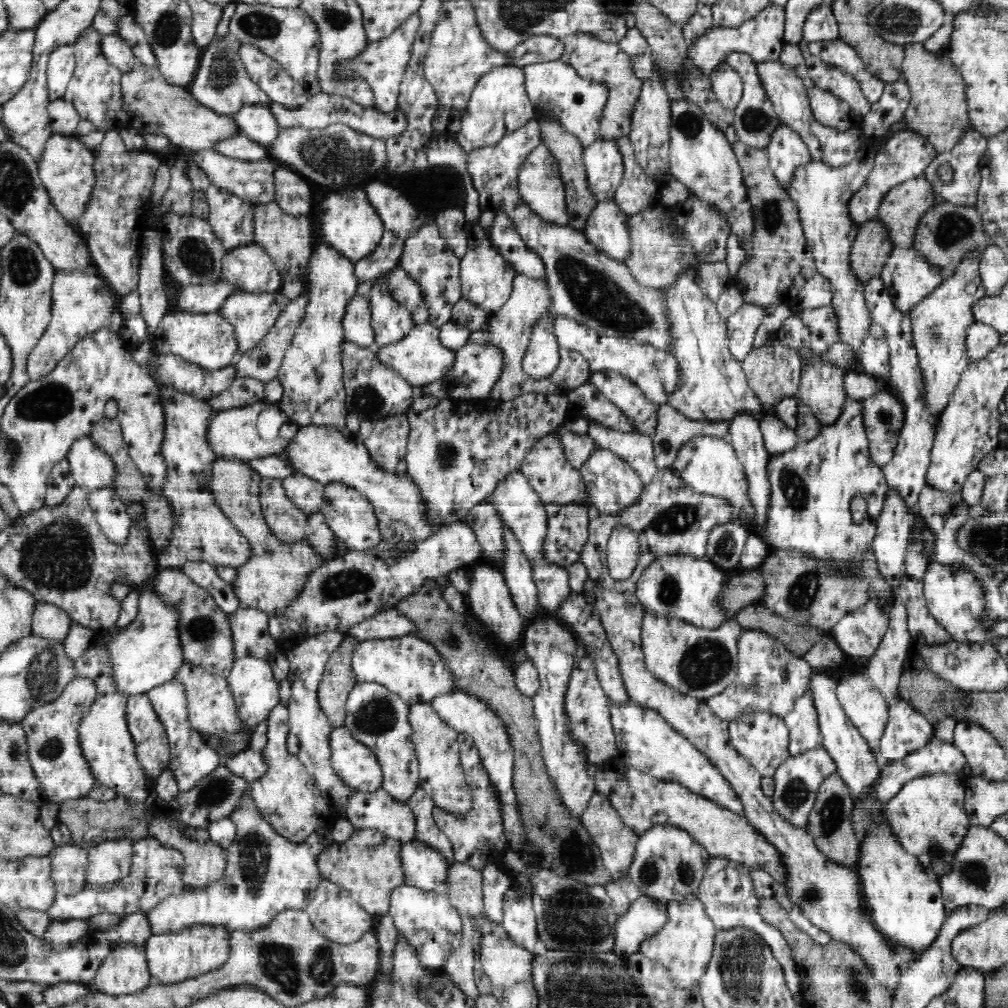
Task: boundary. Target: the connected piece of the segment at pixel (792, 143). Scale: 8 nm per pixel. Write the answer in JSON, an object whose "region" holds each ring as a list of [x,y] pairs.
{"region":[[[788,125],[776,128],[770,142],[764,148],[770,168],[781,186],[787,190],[795,168],[812,160],[806,143]]]}

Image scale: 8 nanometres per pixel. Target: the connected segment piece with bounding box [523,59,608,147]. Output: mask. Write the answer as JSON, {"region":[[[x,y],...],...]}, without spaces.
{"region":[[[560,59],[523,67],[525,89],[534,108],[543,108],[547,116],[556,116],[560,125],[580,139],[586,147],[594,144],[600,134],[600,119],[607,104],[607,91],[603,82],[582,78],[576,69]]]}

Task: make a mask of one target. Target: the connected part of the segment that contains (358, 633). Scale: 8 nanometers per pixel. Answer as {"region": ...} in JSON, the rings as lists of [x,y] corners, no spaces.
{"region":[[[395,607],[374,613],[368,620],[355,624],[347,634],[359,642],[412,634],[412,622]]]}

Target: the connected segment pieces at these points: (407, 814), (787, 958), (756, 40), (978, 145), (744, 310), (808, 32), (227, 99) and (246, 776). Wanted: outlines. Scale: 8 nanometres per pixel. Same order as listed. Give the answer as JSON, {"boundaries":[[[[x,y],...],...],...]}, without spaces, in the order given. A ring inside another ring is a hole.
{"boundaries":[[[[382,789],[376,791],[356,791],[354,796],[348,798],[346,802],[345,818],[352,823],[352,826],[359,829],[373,828],[382,832],[386,837],[398,840],[402,846],[414,841],[415,836],[415,817],[412,810],[406,803],[396,801]]],[[[711,857],[706,864],[697,898],[702,902],[705,913],[714,922],[718,931],[743,929],[755,932],[764,939],[765,943],[769,944],[774,958],[783,968],[787,987],[792,994],[798,994],[802,990],[802,981],[800,981],[797,964],[784,935],[778,929],[766,925],[764,919],[760,917],[760,913],[758,913],[759,898],[754,892],[749,871],[748,867],[744,867],[736,861]]],[[[769,3],[754,18],[742,23],[738,28],[713,26],[713,12],[710,5],[699,5],[698,12],[687,24],[682,26],[683,35],[688,43],[688,67],[696,65],[704,75],[708,75],[725,62],[728,53],[741,52],[749,54],[753,61],[779,60],[780,53],[786,44],[784,28],[786,10],[784,5]]],[[[968,127],[961,136],[961,139],[952,150],[936,152],[932,164],[926,167],[922,177],[932,185],[933,192],[939,200],[951,202],[955,205],[972,207],[976,204],[979,188],[981,185],[980,161],[986,154],[986,137],[981,135],[974,127]],[[948,162],[954,169],[954,178],[950,184],[942,184],[938,180],[938,171],[942,163]]],[[[744,304],[734,316],[726,320],[729,350],[738,363],[741,364],[748,357],[762,319],[772,310]]],[[[822,4],[819,8],[814,8],[804,22],[804,40],[816,42],[838,38],[838,23],[836,23],[836,17],[834,17],[831,6]]],[[[228,32],[222,39],[214,37],[203,49],[196,76],[188,86],[191,94],[200,104],[211,108],[221,115],[231,115],[240,108],[253,104],[272,105],[269,97],[250,78],[238,56],[238,47],[242,44],[232,33]]],[[[249,747],[222,760],[222,763],[225,764],[226,769],[230,769],[232,774],[236,774],[236,777],[250,784],[264,776],[264,772],[268,770],[263,760],[263,751],[252,751]]]]}

